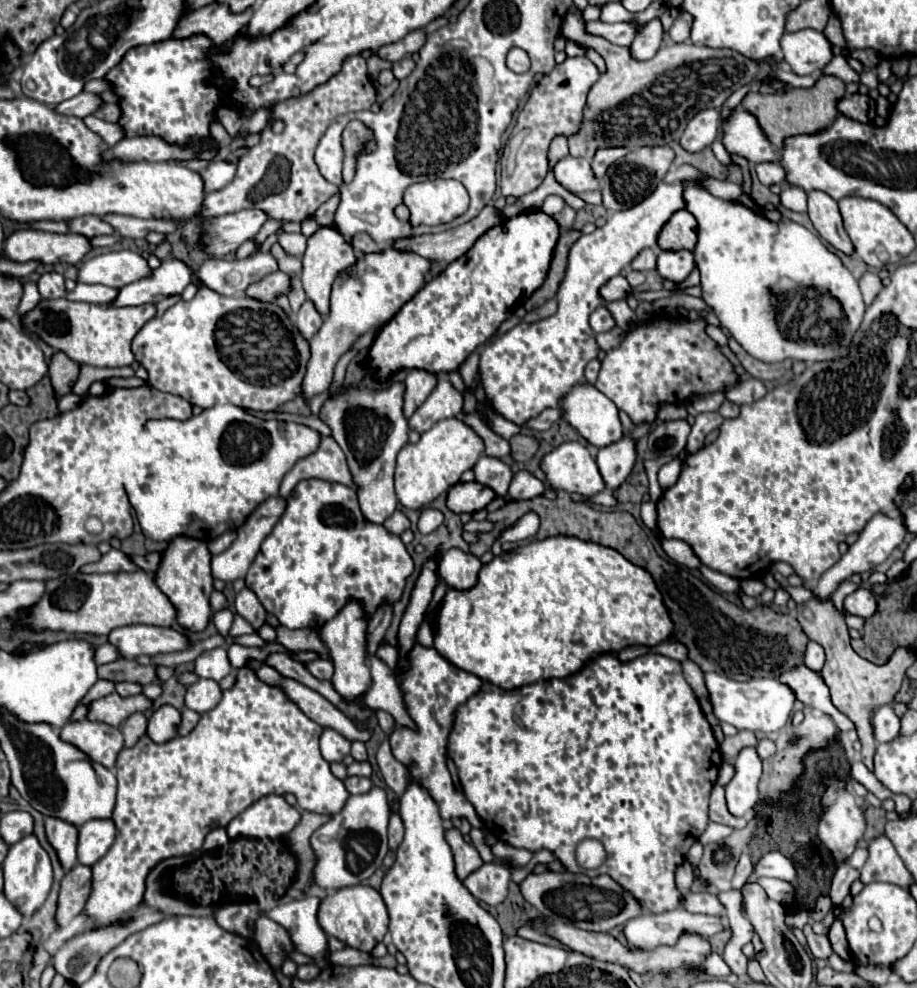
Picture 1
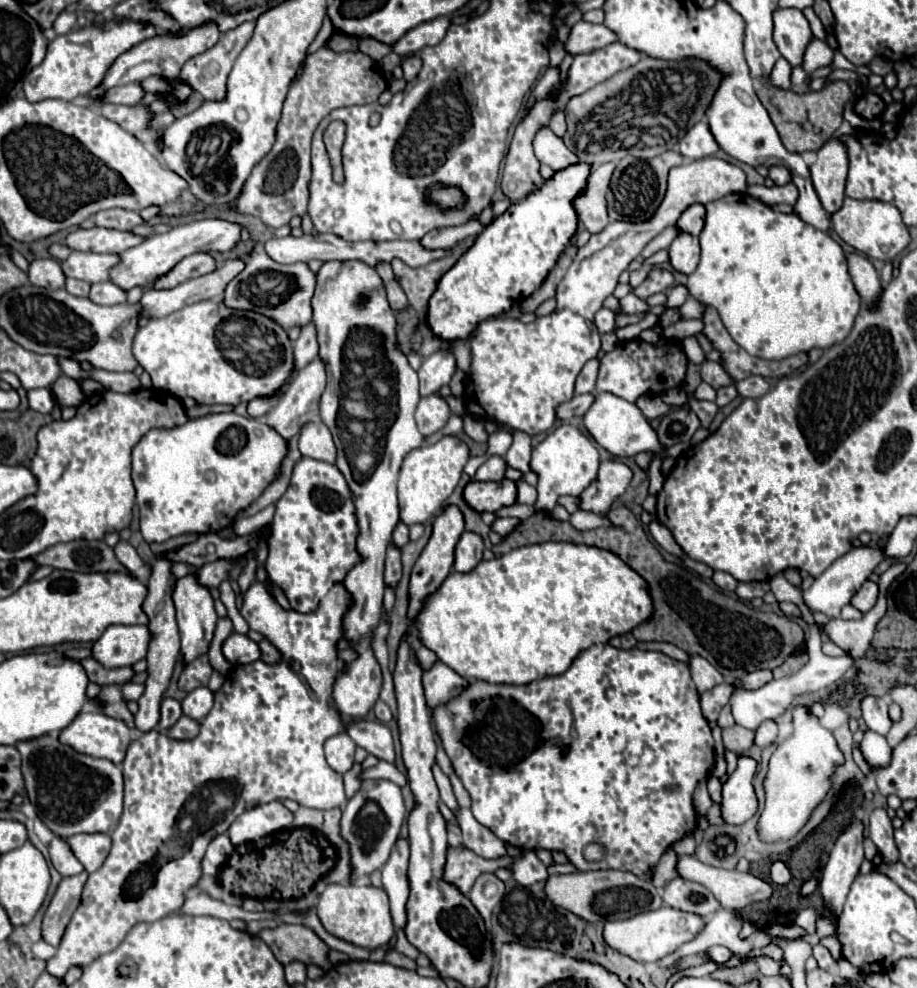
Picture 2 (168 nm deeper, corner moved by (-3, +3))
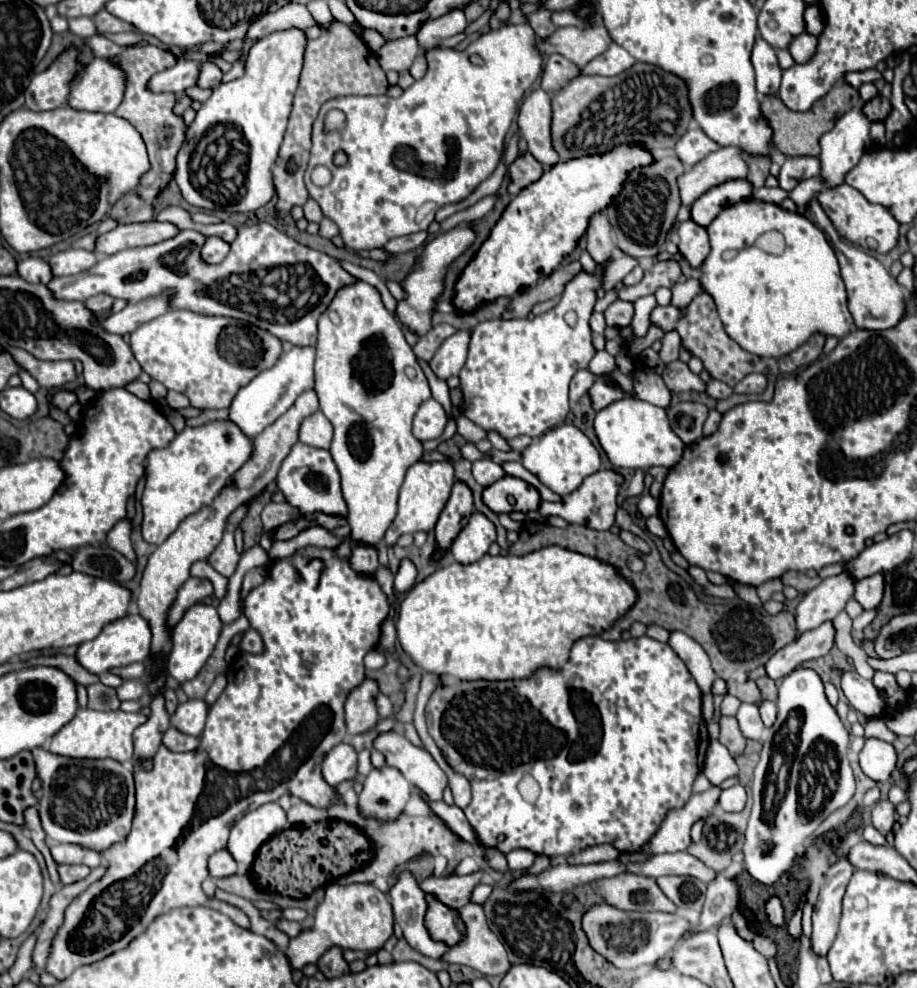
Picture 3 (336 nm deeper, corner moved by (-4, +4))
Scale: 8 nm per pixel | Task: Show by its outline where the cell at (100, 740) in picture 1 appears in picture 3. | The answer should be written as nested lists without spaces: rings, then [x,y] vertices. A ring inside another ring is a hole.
[[[78,708],[76,716],[52,738],[50,752],[72,756],[72,758],[112,758],[118,762],[128,762],[134,756],[132,732],[146,722],[144,714],[128,714],[122,710],[116,712],[98,712],[90,708]]]

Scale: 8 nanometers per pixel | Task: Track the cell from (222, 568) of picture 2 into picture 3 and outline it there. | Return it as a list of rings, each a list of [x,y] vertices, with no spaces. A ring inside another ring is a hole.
[[[188,578],[184,582],[184,586],[178,590],[178,598],[176,598],[174,606],[170,608],[168,626],[174,626],[182,618],[186,608],[200,602],[206,596],[212,596],[212,584],[208,580],[202,580],[202,578]]]

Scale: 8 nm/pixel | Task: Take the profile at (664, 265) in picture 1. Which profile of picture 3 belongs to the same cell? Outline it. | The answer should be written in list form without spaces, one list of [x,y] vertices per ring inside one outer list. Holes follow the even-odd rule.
[[[688,220],[688,222],[682,222],[678,226],[678,236],[680,236],[680,242],[678,242],[680,254],[686,258],[686,262],[692,268],[698,268],[710,252],[706,228]]]

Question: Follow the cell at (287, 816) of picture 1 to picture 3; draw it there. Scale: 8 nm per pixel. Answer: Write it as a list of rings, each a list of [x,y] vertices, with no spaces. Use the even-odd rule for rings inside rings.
[[[278,802],[264,804],[252,812],[248,812],[230,832],[228,850],[236,858],[236,862],[252,864],[256,850],[272,836],[288,828],[286,812]]]

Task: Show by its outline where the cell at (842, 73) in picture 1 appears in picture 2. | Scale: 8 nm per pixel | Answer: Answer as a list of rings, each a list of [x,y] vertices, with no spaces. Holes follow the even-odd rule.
[[[813,37],[811,43],[809,43],[807,49],[805,49],[801,67],[803,67],[805,73],[811,73],[811,71],[815,71],[815,69],[819,69],[819,67],[829,65],[831,59],[833,59],[833,49],[831,49],[825,41]]]

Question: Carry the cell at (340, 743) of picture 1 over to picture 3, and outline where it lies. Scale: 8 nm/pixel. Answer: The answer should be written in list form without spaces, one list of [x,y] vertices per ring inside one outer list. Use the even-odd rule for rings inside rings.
[[[340,742],[338,746],[334,746],[324,762],[322,762],[322,774],[324,780],[332,786],[338,786],[342,780],[348,778],[356,778],[356,750],[352,744]]]

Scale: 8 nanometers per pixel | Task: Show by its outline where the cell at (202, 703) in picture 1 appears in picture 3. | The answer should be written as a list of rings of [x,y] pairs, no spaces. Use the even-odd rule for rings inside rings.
[[[188,700],[176,708],[176,712],[170,716],[170,722],[174,728],[178,728],[184,734],[200,736],[204,730],[208,706],[204,700]]]

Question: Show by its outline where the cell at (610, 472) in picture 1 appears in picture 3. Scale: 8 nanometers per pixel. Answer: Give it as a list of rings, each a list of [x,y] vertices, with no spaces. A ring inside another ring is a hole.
[[[598,470],[594,474],[590,474],[582,484],[580,488],[576,488],[572,494],[568,496],[562,496],[560,502],[544,502],[540,504],[538,512],[540,516],[544,518],[550,518],[550,516],[560,516],[564,518],[566,522],[570,524],[580,524],[580,526],[588,526],[588,528],[594,528],[594,530],[608,530],[612,524],[614,524],[614,514],[618,510],[616,506],[616,496],[618,496],[618,488],[622,486],[624,482],[624,476],[614,472],[614,470]]]

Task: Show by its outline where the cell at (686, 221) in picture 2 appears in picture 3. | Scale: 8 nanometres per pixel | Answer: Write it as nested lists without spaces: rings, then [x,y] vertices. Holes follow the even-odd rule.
[[[730,180],[726,184],[720,184],[718,188],[712,188],[710,192],[702,194],[692,204],[692,220],[698,226],[706,228],[722,208],[746,200],[750,196],[752,196],[752,186],[748,184],[748,180]]]

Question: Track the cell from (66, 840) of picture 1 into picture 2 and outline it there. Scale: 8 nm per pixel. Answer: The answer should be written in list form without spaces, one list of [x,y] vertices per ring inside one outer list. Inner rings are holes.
[[[55,837],[49,843],[49,855],[51,855],[53,867],[61,873],[61,877],[79,875],[83,871],[83,865],[77,861],[77,857],[69,853],[69,845],[65,845],[65,841],[61,841],[59,837]]]

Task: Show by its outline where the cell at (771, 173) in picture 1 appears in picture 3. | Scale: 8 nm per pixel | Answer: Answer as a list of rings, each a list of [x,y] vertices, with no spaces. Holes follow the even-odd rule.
[[[798,156],[798,158],[786,158],[786,162],[780,168],[778,180],[780,188],[792,190],[800,180],[816,178],[820,174],[820,160],[814,156]]]

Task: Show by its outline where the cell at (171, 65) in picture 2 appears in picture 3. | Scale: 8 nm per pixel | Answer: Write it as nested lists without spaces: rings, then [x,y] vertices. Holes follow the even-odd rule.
[[[96,58],[74,84],[68,104],[76,110],[114,112],[126,90],[126,72],[110,58]]]

